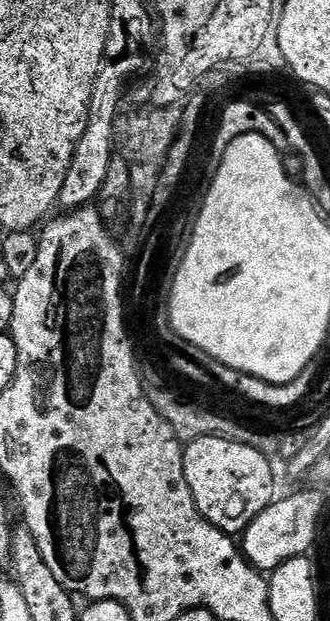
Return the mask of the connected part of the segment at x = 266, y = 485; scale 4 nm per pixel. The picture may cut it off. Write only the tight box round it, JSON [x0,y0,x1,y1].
[183,437,276,535]

